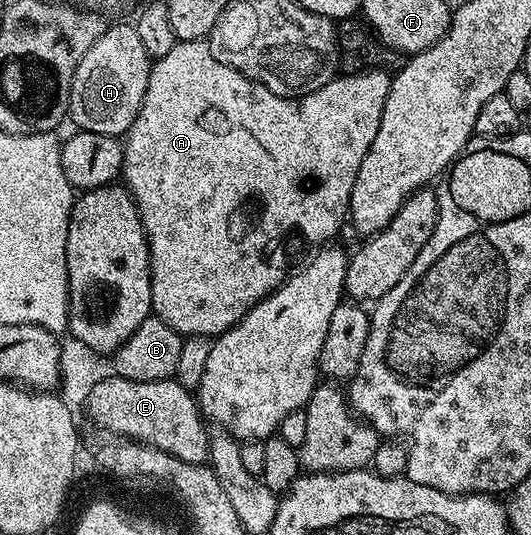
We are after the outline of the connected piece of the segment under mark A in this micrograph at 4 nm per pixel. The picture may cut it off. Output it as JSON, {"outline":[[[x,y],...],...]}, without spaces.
{"outline":[[[205,39],[178,41],[175,47],[171,47],[171,51],[167,51],[167,55],[156,58],[149,71],[147,95],[143,95],[139,115],[123,137],[125,154],[121,164],[124,184],[133,195],[149,240],[152,316],[163,319],[163,323],[181,334],[182,338],[216,339],[232,325],[240,323],[264,297],[268,297],[281,286],[290,268],[285,241],[332,242],[329,240],[340,231],[341,224],[346,224],[349,216],[351,187],[355,187],[355,175],[359,175],[359,166],[363,163],[367,151],[371,151],[371,143],[375,143],[375,131],[379,131],[379,123],[383,119],[383,107],[387,103],[390,80],[390,74],[379,69],[353,71],[348,75],[334,77],[323,87],[319,87],[319,91],[311,91],[302,97],[280,97],[258,81],[235,71],[235,67],[219,63],[219,59],[211,55],[211,47]]]}

